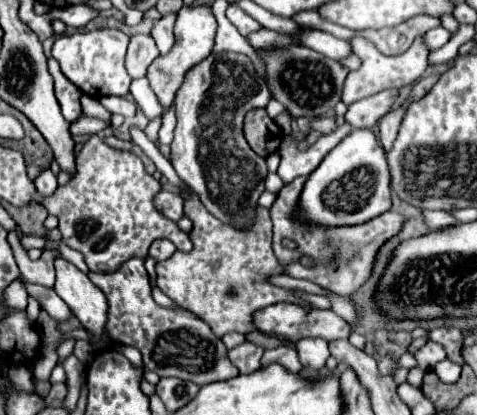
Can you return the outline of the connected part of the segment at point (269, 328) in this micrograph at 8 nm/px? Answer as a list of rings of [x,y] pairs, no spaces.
[[[276,302],[272,306],[266,306],[264,310],[256,310],[252,316],[254,326],[270,336],[282,336],[288,342],[298,342],[302,338],[324,338],[324,340],[338,340],[349,338],[351,328],[340,316],[336,316],[332,310],[320,310],[320,308],[304,308],[292,302]]]

